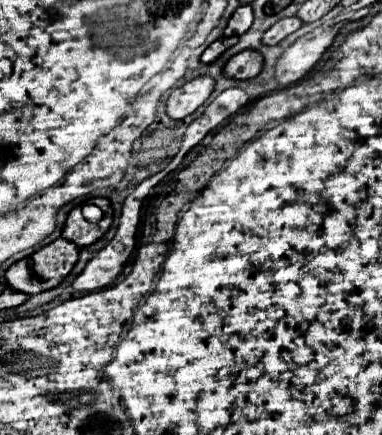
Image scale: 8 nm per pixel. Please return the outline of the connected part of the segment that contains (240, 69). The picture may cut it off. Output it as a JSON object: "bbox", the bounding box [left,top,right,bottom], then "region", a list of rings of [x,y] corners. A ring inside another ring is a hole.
{"bbox":[224,50,264,80],"region":[[[244,50],[228,60],[224,66],[224,76],[236,80],[250,80],[256,78],[264,68],[264,56],[256,50]]]}

